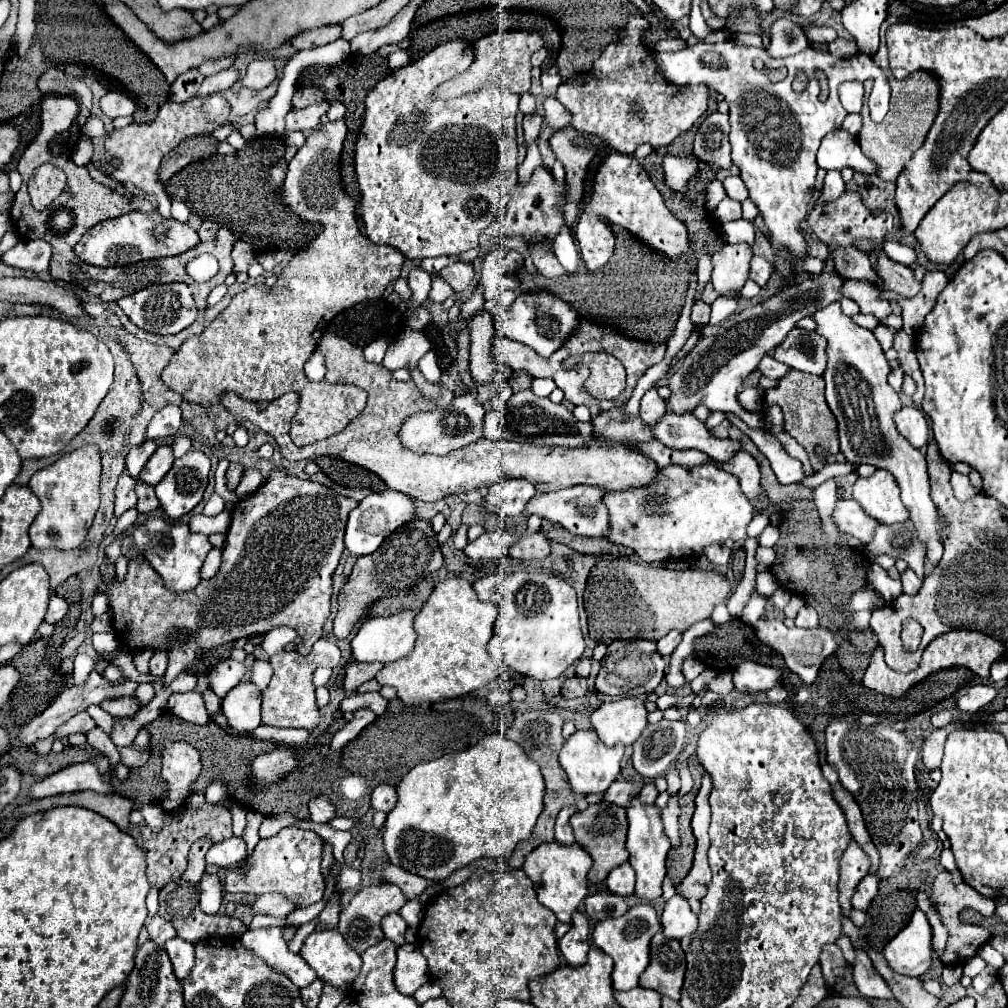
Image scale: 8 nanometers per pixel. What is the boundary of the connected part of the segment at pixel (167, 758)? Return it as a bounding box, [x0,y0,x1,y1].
[162,743,200,811]

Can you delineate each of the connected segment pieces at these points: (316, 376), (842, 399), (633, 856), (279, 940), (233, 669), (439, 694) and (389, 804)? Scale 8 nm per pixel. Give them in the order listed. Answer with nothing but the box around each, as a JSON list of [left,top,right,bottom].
[[304,351,326,381],[812,301,944,565],[626,799,670,899],[240,927,316,989],[210,661,248,697],[376,579,502,705],[372,785,396,813]]

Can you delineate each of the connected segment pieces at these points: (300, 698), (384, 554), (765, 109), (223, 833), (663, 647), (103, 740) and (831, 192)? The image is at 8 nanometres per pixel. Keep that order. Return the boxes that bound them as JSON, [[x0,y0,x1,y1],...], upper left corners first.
[[260,627,340,731],[334,517,444,637],[656,41,888,293],[142,803,234,887],[658,631,682,657],[87,727,120,768],[820,169,846,203]]

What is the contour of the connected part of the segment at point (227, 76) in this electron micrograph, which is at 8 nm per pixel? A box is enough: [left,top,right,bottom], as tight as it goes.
[196,71,238,97]

